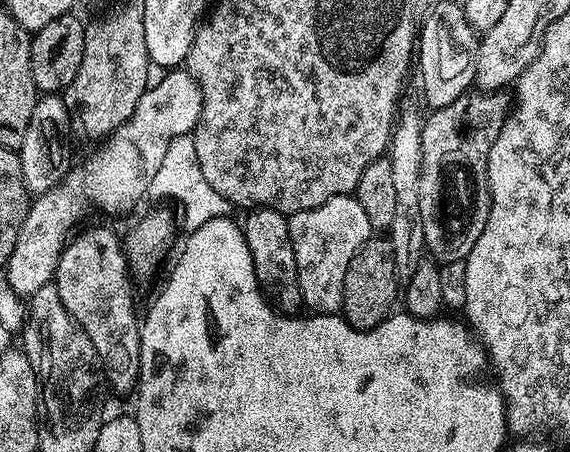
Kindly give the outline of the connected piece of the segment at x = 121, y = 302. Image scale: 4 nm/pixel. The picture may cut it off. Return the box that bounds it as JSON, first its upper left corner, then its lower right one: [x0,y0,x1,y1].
[55,226,141,394]

